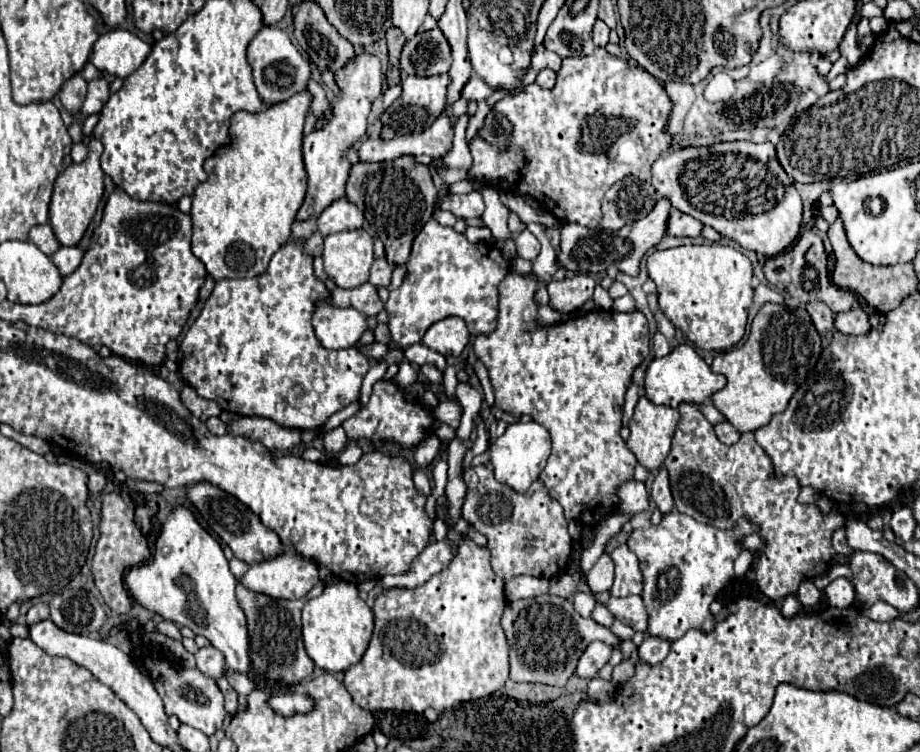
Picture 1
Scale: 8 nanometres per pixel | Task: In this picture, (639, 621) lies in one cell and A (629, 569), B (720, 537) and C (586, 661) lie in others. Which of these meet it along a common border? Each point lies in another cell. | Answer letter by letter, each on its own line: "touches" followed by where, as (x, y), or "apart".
A: touches (625, 596)
B: touches (646, 611)
C: apart

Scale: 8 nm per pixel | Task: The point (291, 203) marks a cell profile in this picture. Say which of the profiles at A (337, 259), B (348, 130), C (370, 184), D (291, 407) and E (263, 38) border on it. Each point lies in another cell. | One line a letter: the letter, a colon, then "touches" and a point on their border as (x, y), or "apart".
A: apart
B: touches (306, 177)
C: apart
D: touches (258, 274)
E: touches (287, 99)

